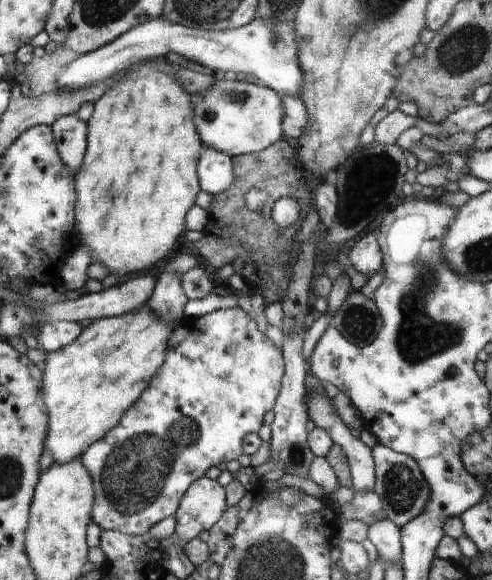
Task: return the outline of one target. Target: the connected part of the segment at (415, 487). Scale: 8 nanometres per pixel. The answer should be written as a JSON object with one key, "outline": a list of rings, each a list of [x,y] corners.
{"outline":[[[379,443],[372,449],[372,456],[376,473],[373,489],[379,496],[386,518],[401,529],[426,509],[426,505],[430,502],[430,484],[419,464],[411,456],[393,451],[390,447]]]}

